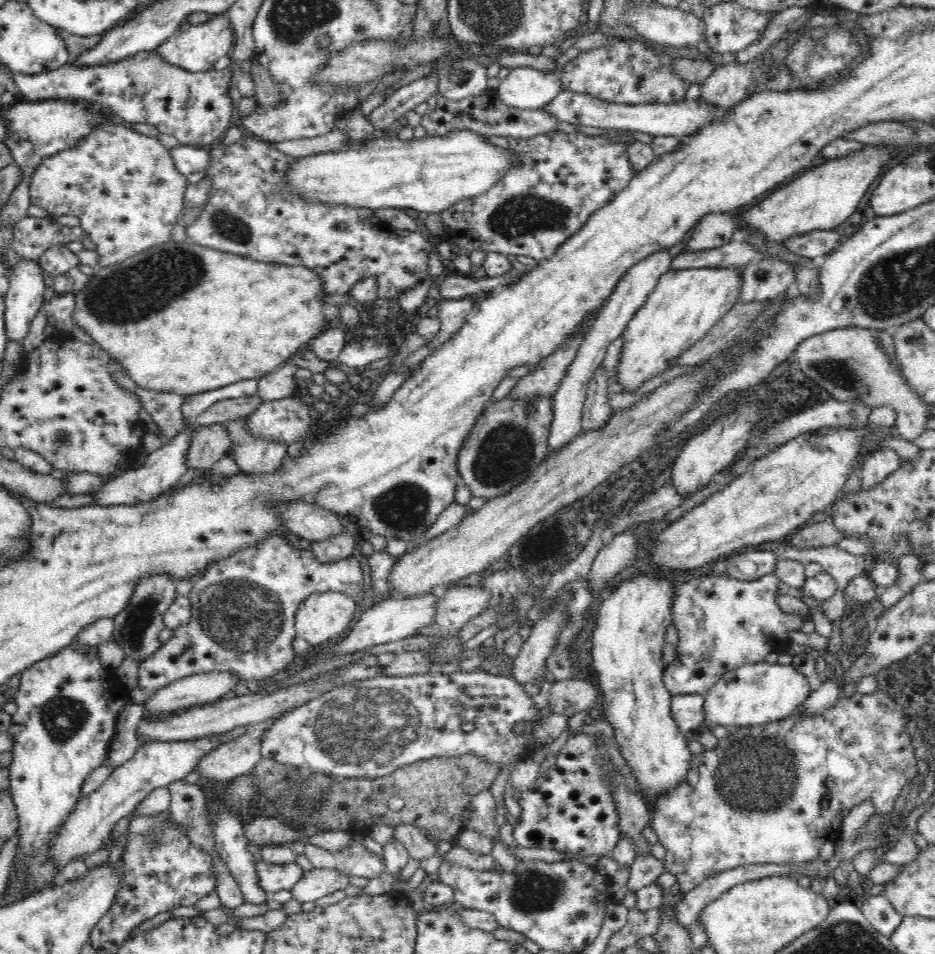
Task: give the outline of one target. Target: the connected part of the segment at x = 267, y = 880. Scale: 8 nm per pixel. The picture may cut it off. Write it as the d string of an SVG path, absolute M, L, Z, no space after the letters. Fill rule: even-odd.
M259 858L256 863L260 887L270 895L279 890L291 890L303 877L302 868L296 861L292 864L269 864Z

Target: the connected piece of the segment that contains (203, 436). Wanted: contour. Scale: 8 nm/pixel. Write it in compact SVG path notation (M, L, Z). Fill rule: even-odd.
M223 423L195 428L187 450L187 465L190 468L211 468L230 450L231 438Z

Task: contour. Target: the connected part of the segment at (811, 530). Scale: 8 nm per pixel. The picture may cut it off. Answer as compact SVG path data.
M828 518L825 521L800 527L792 533L789 542L800 549L813 549L836 545L845 534Z

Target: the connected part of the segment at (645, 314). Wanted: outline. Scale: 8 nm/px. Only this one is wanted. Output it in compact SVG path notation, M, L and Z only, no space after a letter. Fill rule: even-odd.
M704 267L684 270L674 270L671 268L668 272L660 276L655 289L648 295L646 302L640 307L640 310L636 311L636 314L630 319L630 322L628 322L626 330L624 330L623 347L621 348L621 356L617 366L615 382L623 386L627 391L636 390L640 388L646 380L660 376L664 370L667 370L668 365L672 366L680 354L686 352L686 349L692 348L699 340L702 340L704 336L710 332L710 329L734 306L734 303L738 302L736 296L741 292L741 274L742 270L736 268Z

